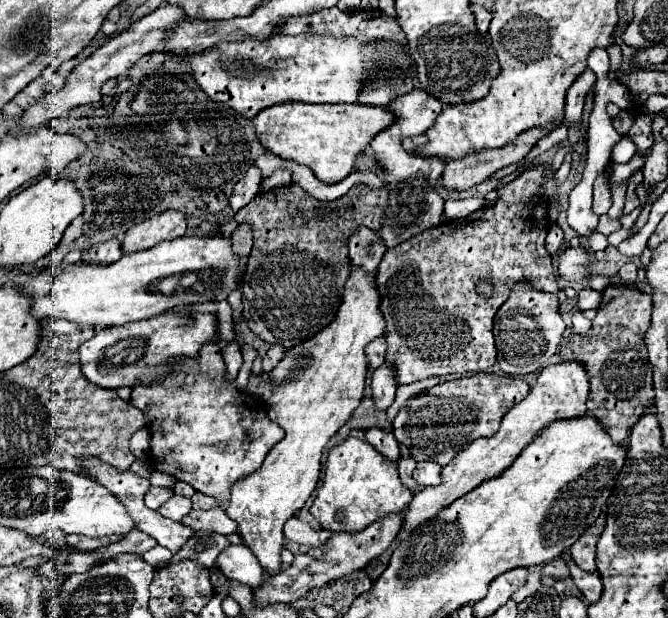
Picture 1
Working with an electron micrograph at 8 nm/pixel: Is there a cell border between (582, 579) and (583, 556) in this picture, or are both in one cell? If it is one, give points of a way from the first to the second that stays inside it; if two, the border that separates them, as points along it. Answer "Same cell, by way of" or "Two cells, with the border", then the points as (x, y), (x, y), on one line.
Two cells, with the border (571, 554), (573, 561), (576, 562), (576, 564), (581, 569), (587, 570), (588, 572), (597, 571)

